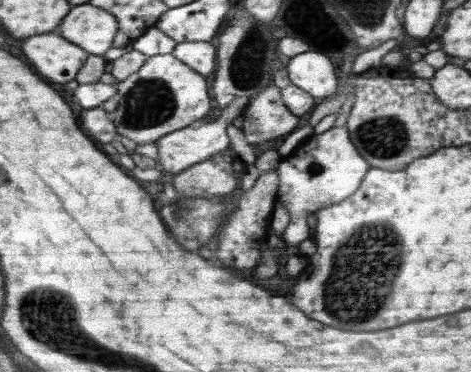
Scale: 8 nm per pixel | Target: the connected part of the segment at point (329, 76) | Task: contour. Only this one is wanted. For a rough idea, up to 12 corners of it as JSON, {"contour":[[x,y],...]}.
{"contour":[[316,51],[292,57],[290,83],[314,99],[340,91],[332,61]]}

